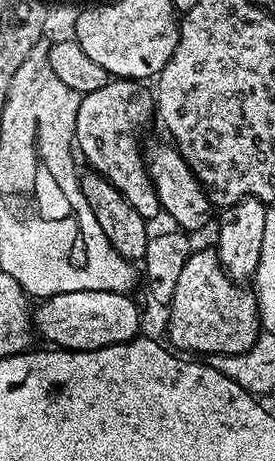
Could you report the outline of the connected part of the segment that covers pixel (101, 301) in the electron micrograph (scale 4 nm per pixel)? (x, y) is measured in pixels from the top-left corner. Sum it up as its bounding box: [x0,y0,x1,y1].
[32,290,142,352]

